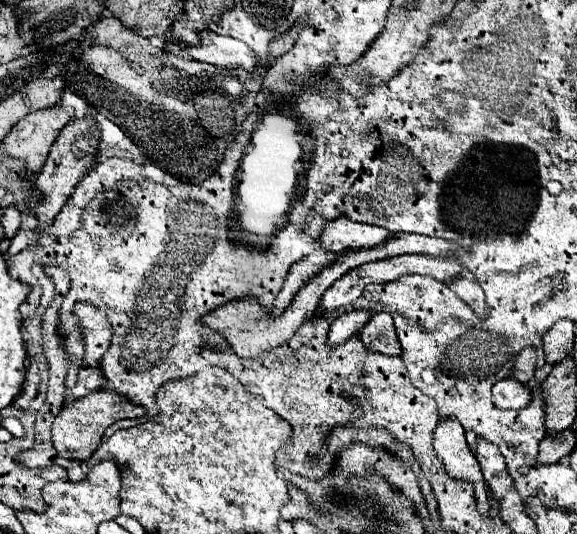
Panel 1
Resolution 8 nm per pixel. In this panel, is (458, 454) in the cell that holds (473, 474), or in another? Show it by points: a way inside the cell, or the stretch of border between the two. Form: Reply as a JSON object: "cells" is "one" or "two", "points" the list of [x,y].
{"cells":"one","points":[[461,466]]}

